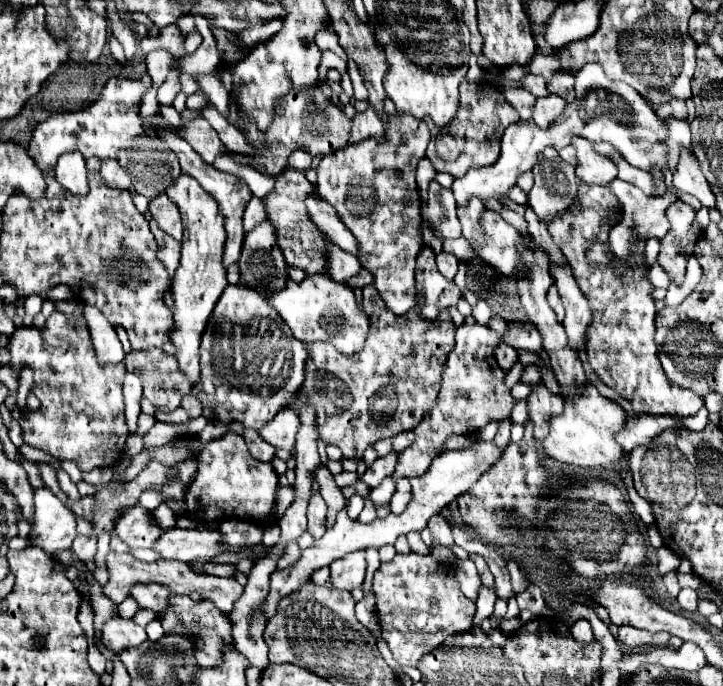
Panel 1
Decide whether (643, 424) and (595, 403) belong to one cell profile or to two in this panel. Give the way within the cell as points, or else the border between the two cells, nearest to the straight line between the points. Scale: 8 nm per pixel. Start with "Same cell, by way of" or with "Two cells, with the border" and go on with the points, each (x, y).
Two cells, with the border (626, 455), (624, 453), (623, 448), (621, 448), (621, 445), (615, 440), (615, 436), (625, 427), (626, 419), (629, 414)

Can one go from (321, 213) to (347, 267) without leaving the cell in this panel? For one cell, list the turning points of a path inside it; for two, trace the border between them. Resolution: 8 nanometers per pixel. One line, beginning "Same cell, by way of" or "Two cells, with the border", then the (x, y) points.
Two cells, with the border (327, 238), (332, 243), (335, 243), (339, 248), (341, 248), (341, 250), (350, 252), (351, 254), (358, 256)

